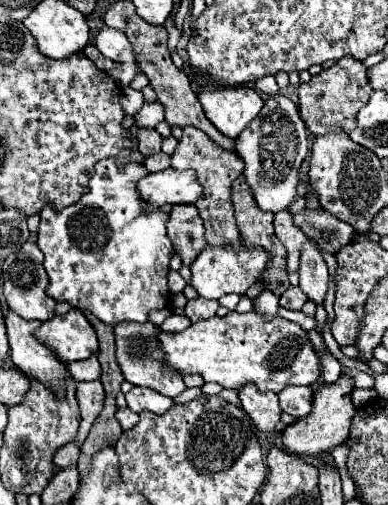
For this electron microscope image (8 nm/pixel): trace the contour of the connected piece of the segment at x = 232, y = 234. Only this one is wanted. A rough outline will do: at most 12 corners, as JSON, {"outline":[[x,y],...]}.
{"outline":[[184,127],[174,169],[194,169],[208,245],[238,245],[230,199],[244,161]]}

